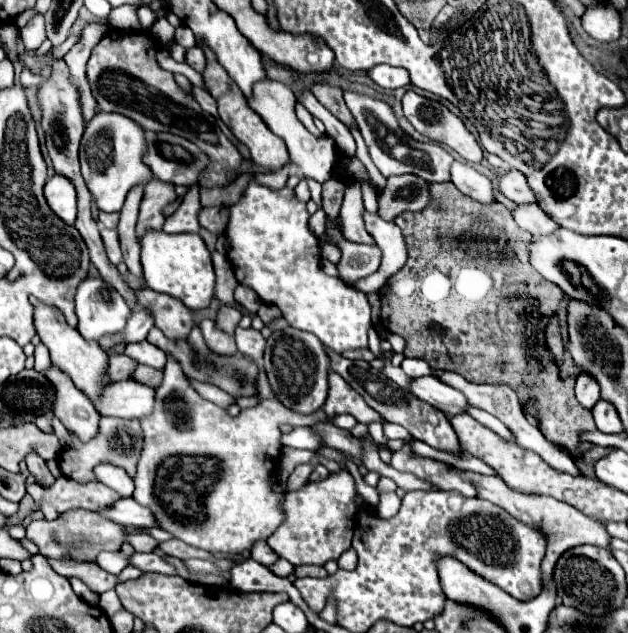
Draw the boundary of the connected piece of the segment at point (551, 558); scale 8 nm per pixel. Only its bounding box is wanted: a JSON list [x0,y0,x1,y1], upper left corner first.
[463,470,611,588]

